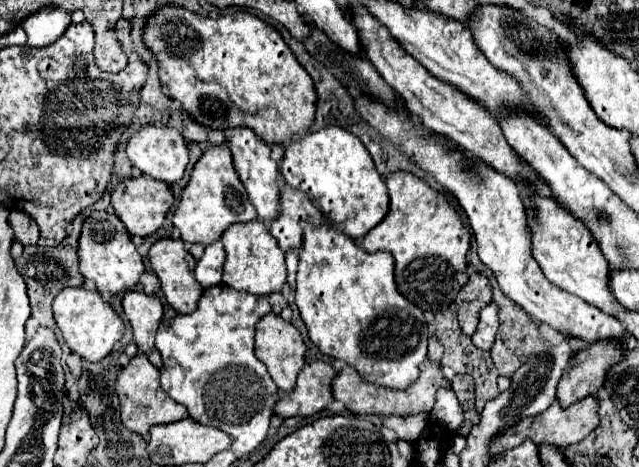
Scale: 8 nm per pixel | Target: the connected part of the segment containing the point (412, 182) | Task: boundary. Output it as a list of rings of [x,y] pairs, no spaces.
[[[391,173],[387,189],[391,197],[389,213],[363,237],[361,247],[367,253],[389,251],[395,259],[395,279],[401,295],[423,311],[443,311],[455,301],[459,289],[469,279],[467,251],[471,235],[447,197],[413,173]]]

